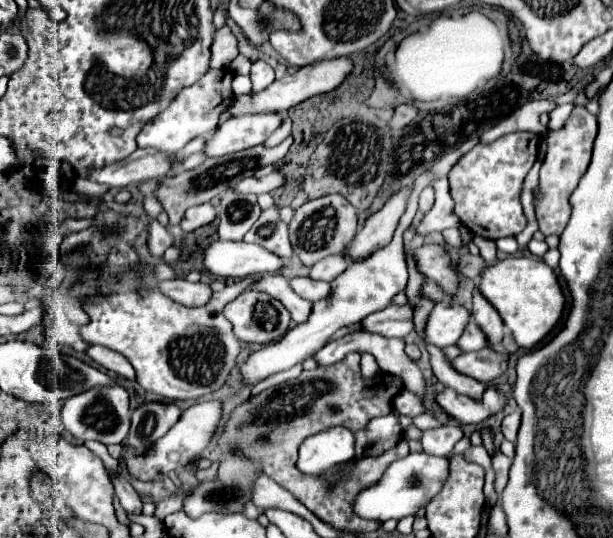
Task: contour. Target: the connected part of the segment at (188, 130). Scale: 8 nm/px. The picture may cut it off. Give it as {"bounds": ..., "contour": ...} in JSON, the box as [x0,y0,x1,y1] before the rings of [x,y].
{"bounds":[136,69,234,153],"contour":[[[210,69],[194,85],[190,85],[188,89],[182,89],[172,99],[172,103],[160,115],[156,115],[156,119],[152,119],[148,125],[144,125],[144,129],[136,137],[138,147],[156,147],[162,153],[176,153],[188,141],[192,141],[194,137],[210,133],[218,125],[218,117],[232,103],[232,97],[234,97],[232,87],[230,87],[232,79],[234,79],[232,71],[214,71],[214,69]]]}

